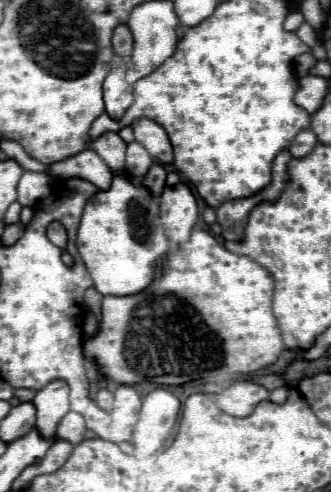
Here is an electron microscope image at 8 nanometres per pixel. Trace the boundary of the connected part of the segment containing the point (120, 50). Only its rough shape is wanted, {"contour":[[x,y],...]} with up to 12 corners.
{"contour":[[127,25],[113,31],[113,49],[121,57],[133,51],[133,35]]}

